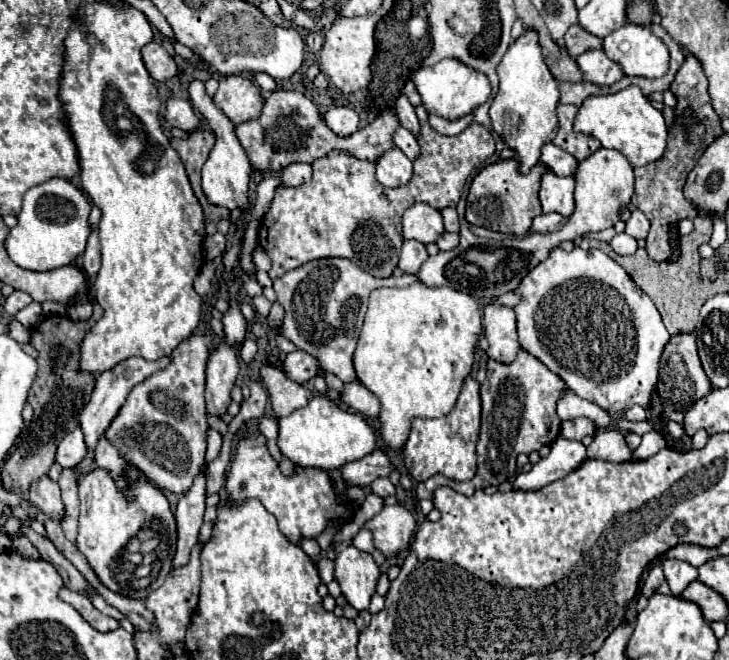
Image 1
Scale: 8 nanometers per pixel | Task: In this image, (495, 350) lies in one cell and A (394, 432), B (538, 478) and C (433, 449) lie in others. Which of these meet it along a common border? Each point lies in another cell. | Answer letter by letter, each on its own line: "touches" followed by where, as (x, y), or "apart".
A: touches (481, 321)
B: apart
C: apart

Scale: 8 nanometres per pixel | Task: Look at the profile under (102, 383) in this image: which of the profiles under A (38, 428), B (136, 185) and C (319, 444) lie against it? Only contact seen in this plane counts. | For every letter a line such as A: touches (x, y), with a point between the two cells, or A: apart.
A: touches (88, 402)
B: touches (129, 357)
C: apart

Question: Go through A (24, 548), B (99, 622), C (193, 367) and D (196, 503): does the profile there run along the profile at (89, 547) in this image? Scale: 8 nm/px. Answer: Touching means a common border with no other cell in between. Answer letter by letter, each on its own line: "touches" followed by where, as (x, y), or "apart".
A: apart
B: apart
C: touches (149, 480)
D: touches (176, 540)

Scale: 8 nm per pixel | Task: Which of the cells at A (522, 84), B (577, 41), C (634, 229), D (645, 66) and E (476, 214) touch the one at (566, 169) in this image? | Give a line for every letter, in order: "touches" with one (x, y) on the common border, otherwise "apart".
A: touches (541, 150)
B: apart
C: apart
D: apart
E: touches (545, 165)

